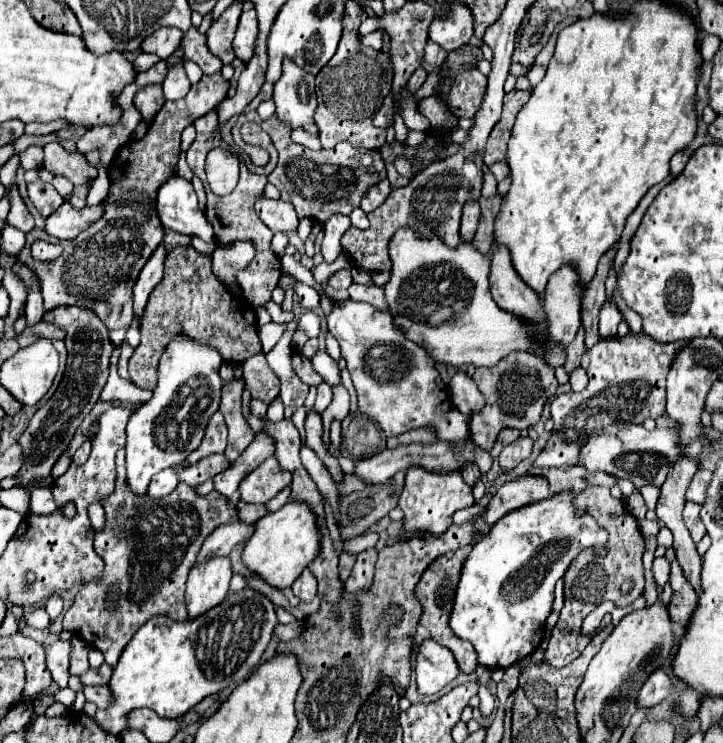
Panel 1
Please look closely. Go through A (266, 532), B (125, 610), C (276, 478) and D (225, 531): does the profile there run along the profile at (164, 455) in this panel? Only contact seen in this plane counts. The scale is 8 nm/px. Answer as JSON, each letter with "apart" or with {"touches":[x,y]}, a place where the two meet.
{"A":"apart","B":{"touches":[125,477]},"C":"apart","D":"apart"}

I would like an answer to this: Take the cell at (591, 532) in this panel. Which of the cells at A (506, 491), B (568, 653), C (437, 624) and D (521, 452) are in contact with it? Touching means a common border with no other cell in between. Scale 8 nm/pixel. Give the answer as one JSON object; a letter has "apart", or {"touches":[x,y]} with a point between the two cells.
{"A":{"touches":[518,508]},"B":{"touches":[591,547]},"C":{"touches":[452,608]},"D":"apart"}

